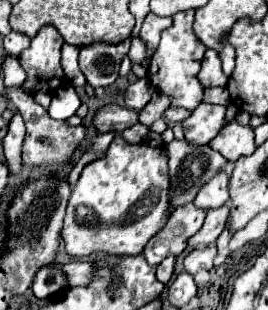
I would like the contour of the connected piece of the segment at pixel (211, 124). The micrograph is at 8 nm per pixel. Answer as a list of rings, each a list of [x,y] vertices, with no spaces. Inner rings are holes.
[[[201,103],[189,119],[183,121],[185,139],[189,143],[209,143],[225,123],[225,105]]]

